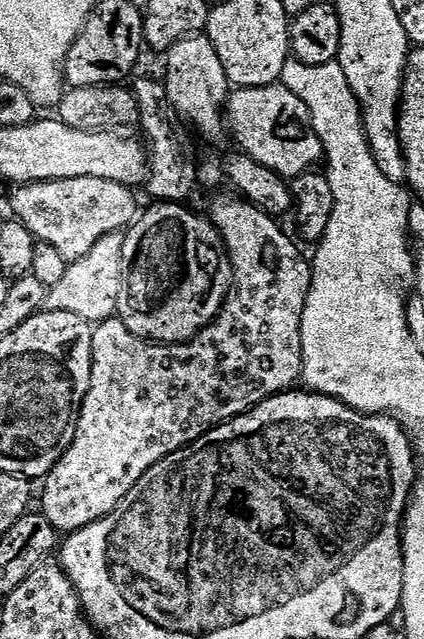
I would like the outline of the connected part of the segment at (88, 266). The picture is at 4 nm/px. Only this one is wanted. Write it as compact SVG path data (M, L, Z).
M117 231L107 232L79 260L67 263L64 276L48 288L49 307L80 314L91 322L111 319L118 311L121 265L122 236Z

